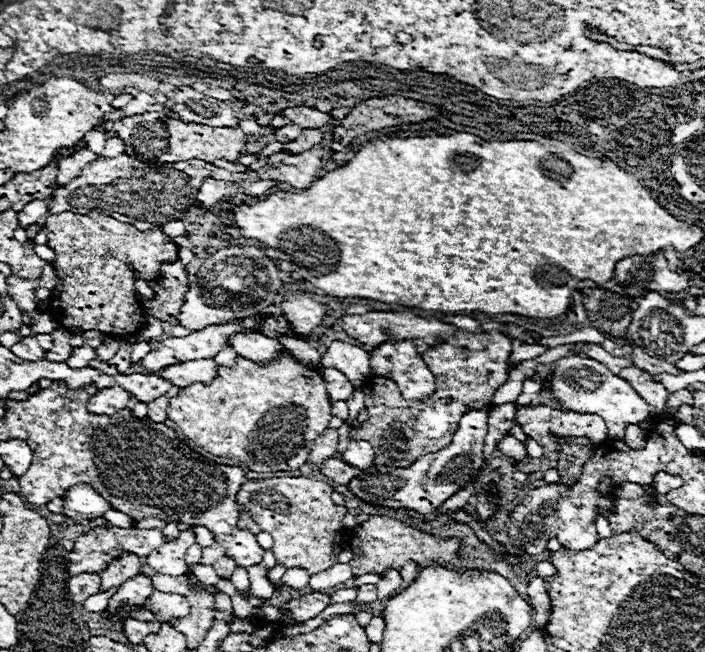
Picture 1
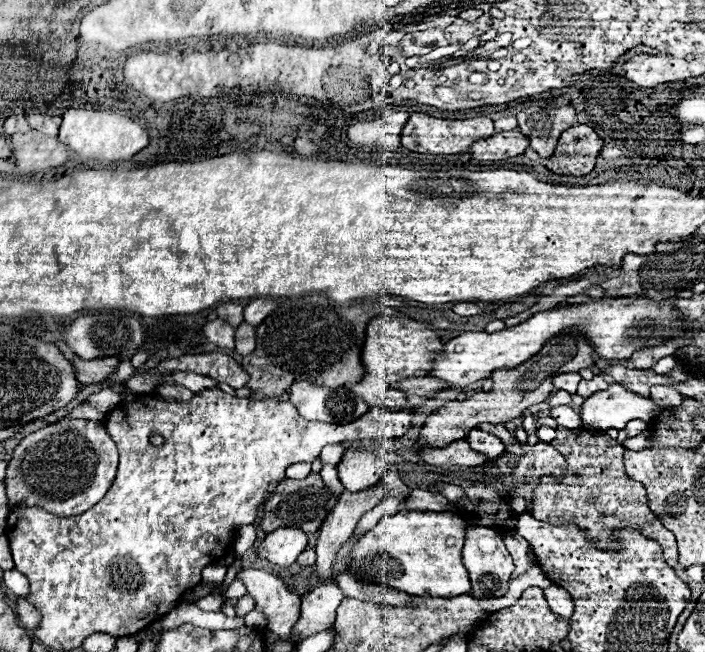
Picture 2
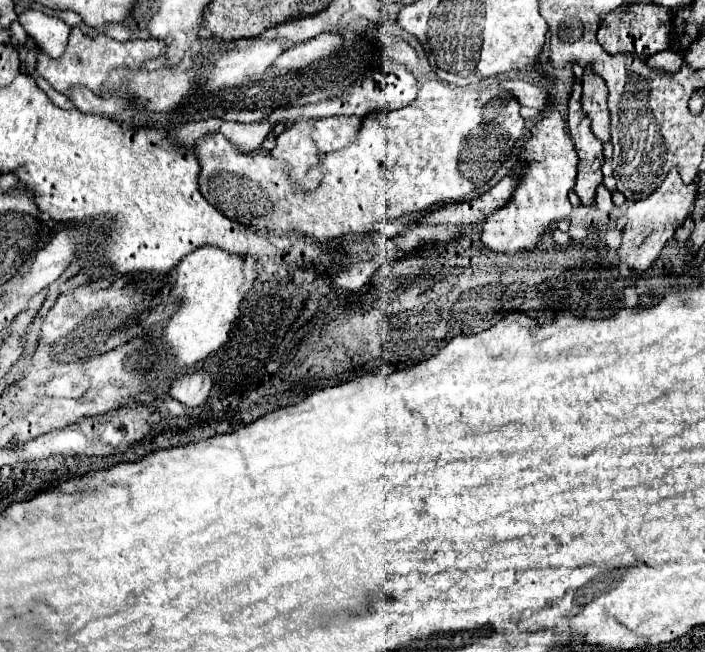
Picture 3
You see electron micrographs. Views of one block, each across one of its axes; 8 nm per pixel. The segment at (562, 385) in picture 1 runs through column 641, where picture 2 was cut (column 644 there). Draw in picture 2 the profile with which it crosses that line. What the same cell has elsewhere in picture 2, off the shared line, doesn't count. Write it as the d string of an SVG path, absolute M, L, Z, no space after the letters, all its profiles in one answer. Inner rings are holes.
M614 382L606 390L600 390L586 398L580 408L584 428L590 432L604 432L608 428L624 430L630 420L654 420L666 408L654 404L650 398L626 390L622 384Z

